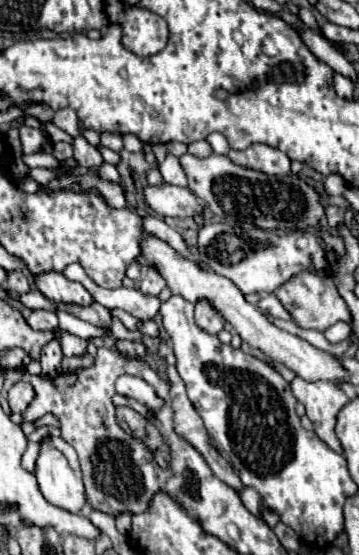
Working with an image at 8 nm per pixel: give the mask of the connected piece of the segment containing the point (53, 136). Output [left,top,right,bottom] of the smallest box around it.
[47,123,73,144]

